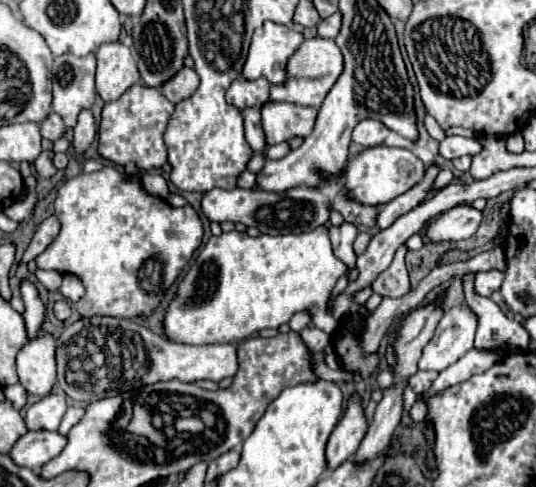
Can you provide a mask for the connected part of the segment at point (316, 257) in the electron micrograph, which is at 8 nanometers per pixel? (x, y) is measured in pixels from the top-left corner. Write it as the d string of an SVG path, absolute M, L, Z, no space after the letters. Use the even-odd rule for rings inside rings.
M319 226L303 234L287 236L257 236L251 238L243 232L231 230L221 236L211 236L205 248L199 252L189 272L175 290L173 300L163 314L163 336L171 342L181 344L213 344L213 342L239 342L263 328L279 328L289 322L293 314L301 310L311 310L315 316L315 326L327 334L333 334L339 326L331 314L327 314L327 300L339 276L347 272L347 266L333 254L329 232Z

